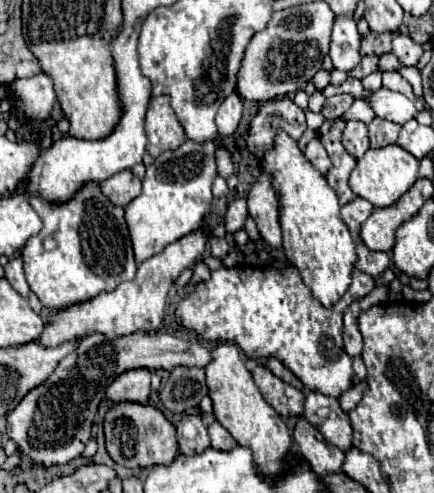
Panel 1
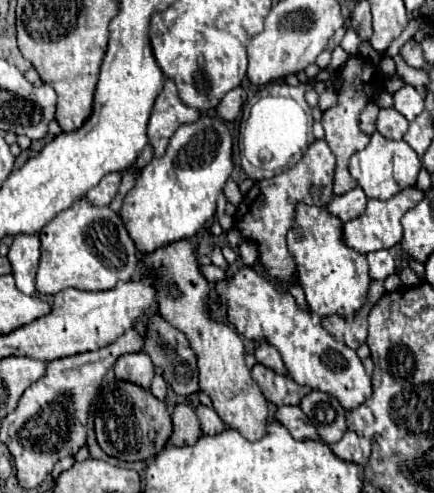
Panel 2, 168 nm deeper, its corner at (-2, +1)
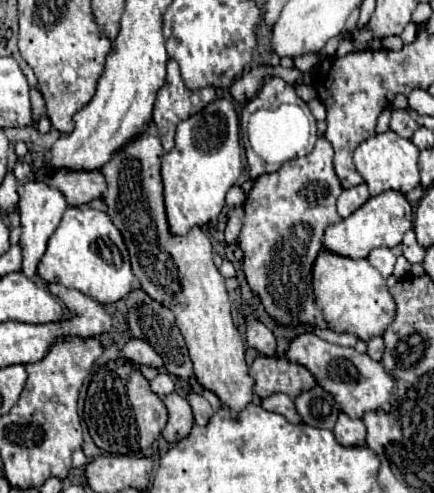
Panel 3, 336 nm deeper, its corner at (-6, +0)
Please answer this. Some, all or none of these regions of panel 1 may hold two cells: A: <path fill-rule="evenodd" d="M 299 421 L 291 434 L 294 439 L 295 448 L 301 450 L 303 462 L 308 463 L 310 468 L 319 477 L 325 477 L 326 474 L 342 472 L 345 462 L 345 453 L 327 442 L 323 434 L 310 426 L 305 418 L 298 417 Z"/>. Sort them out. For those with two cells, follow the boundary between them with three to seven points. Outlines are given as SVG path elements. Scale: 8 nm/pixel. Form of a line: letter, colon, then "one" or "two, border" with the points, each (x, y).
A: one

